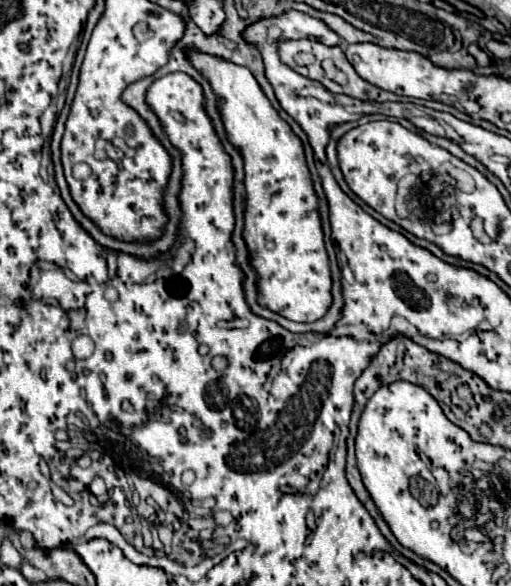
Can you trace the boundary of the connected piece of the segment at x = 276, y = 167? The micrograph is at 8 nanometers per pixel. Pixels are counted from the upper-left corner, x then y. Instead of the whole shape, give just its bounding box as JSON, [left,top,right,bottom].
[183,48,331,322]

